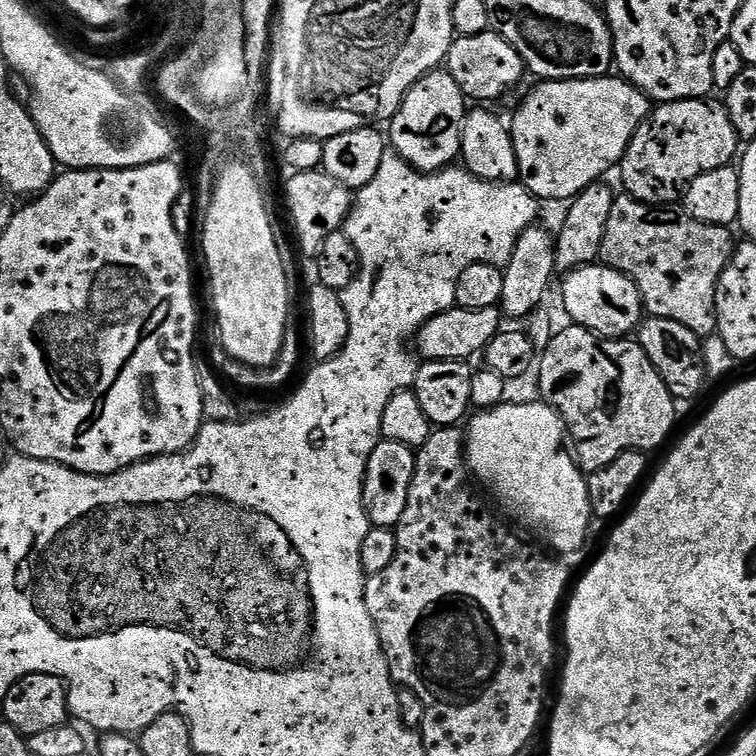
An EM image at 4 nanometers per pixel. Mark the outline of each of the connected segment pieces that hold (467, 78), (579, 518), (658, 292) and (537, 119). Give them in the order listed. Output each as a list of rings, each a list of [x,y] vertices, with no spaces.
[[[491,30],[473,36],[457,35],[448,51],[446,71],[452,75],[454,82],[458,82],[469,101],[476,100],[472,102],[496,100],[526,76],[524,60],[518,50],[514,50],[514,46],[506,42],[506,38]]]
[[[505,402],[497,404],[494,408],[487,410],[477,411],[467,421],[468,428],[466,427],[466,459],[468,462],[468,471],[477,481],[481,480],[526,527],[532,532],[537,532],[546,543],[547,547],[551,549],[553,553],[556,552],[576,552],[584,544],[584,539],[588,536],[588,527],[594,524],[594,517],[592,514],[592,503],[590,502],[590,494],[588,493],[588,482],[585,473],[580,471],[580,465],[576,463],[576,457],[568,448],[564,445],[564,436],[566,440],[566,429],[564,426],[564,419],[552,409],[549,404],[543,402],[537,402],[537,404],[511,404],[511,402]]]
[[[627,194],[617,195],[606,218],[606,234],[602,238],[599,259],[636,283],[648,316],[682,322],[686,330],[694,330],[696,336],[705,338],[716,332],[716,287],[724,267],[732,260],[734,239],[725,225],[703,224],[679,211],[668,211],[672,210],[634,200]]]
[[[616,74],[589,80],[545,80],[537,85],[510,119],[518,170],[537,200],[568,202],[619,165],[632,135],[648,118],[650,101]]]

